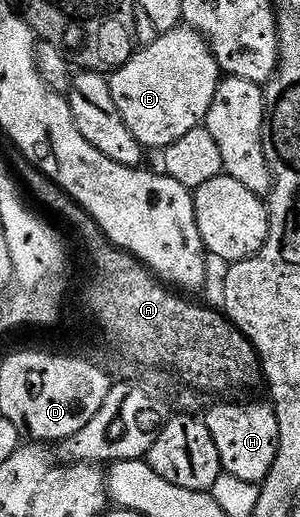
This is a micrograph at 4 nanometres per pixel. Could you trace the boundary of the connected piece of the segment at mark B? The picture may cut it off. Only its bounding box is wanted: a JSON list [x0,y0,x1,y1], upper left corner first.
[108,30,223,148]

